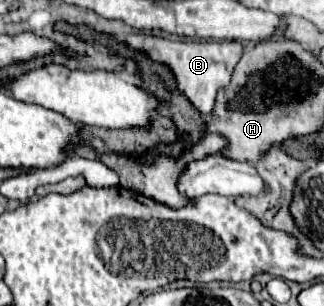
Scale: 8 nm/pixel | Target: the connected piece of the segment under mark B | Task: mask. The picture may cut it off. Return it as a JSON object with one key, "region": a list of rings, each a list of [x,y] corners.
{"region":[[[143,33],[129,35],[123,43],[135,51],[143,51],[151,61],[167,65],[171,69],[171,73],[175,75],[179,91],[197,107],[197,111],[203,117],[209,117],[217,91],[223,89],[225,85],[229,85],[229,77],[233,73],[233,67],[239,63],[241,49],[243,49],[243,45],[239,41],[223,41],[223,43],[191,41],[191,43],[183,43],[183,41],[171,41],[165,37],[151,37],[151,35],[143,35]]]}

